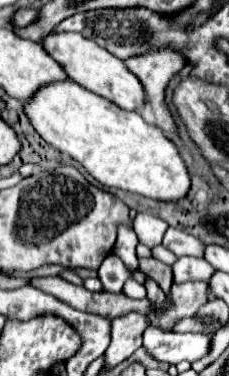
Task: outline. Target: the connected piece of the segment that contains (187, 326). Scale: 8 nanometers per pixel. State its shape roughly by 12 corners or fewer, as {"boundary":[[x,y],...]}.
{"boundary":[[187,318],[175,324],[177,332],[211,332],[197,318]]}

